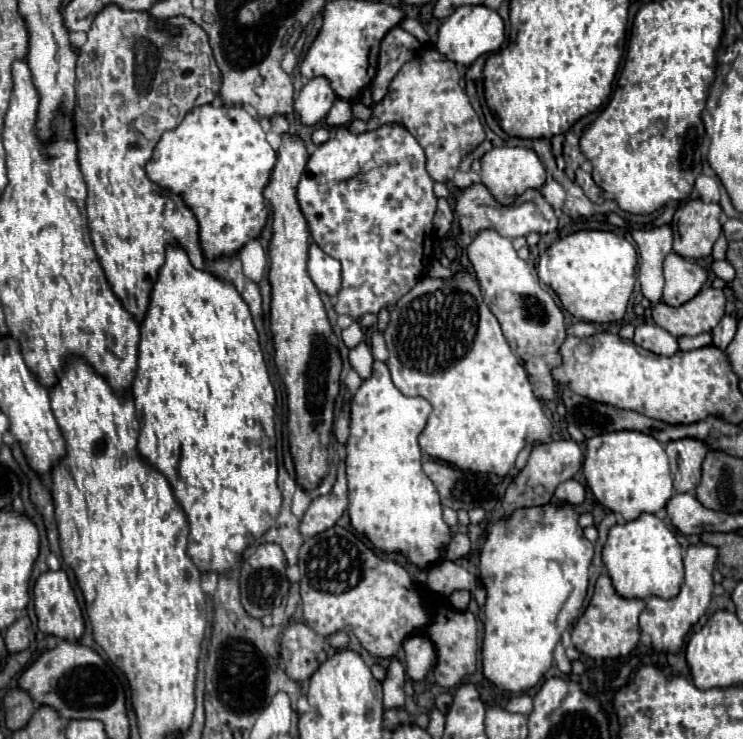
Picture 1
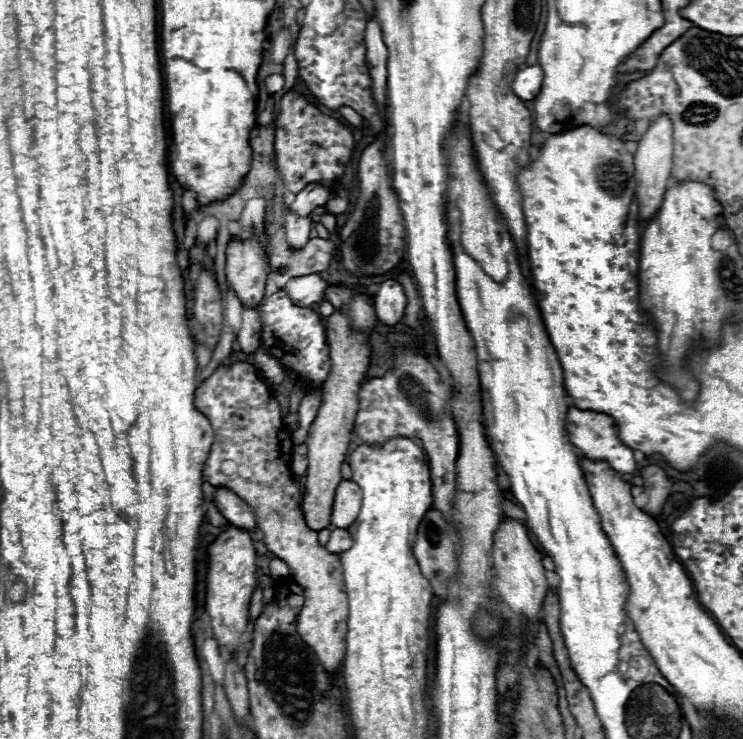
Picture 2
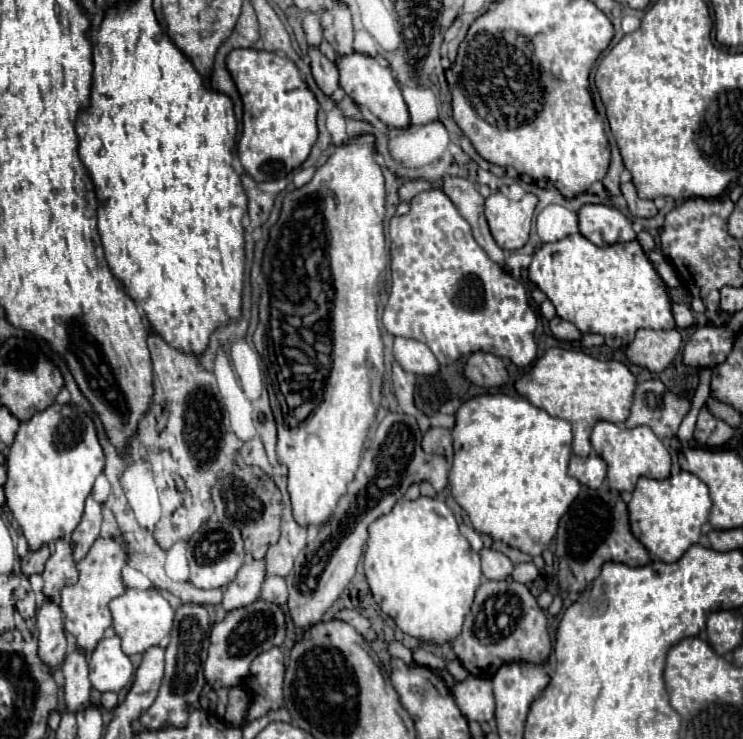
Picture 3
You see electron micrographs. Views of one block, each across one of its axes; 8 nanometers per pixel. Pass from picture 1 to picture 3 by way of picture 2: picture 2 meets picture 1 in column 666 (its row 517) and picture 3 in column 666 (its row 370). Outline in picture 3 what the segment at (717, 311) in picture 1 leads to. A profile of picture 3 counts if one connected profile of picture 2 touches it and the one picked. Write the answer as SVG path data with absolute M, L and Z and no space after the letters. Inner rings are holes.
M638 330L636 338L628 344L626 356L632 364L644 366L652 372L662 372L678 354L682 336L672 330Z

